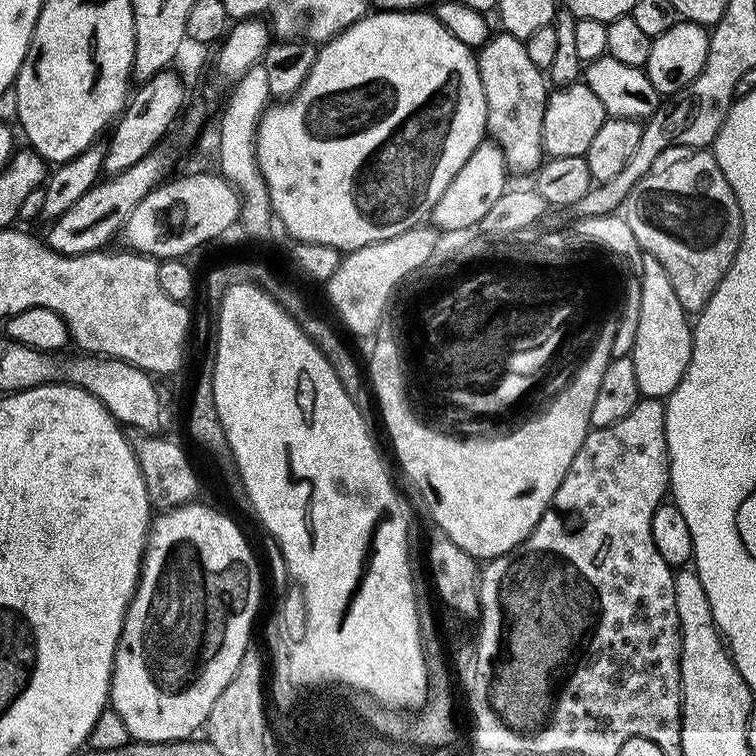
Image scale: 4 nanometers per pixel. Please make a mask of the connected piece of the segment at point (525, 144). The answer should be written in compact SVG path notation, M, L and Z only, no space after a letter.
M507 34L493 35L485 48L479 49L480 77L486 90L488 136L499 146L508 163L509 173L532 172L545 163L544 123L550 84L540 73L525 41Z

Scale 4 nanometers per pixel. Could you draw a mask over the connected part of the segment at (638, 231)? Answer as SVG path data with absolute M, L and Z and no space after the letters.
M692 150L681 156L684 156L681 160L669 159L661 163L646 178L642 178L642 182L630 190L622 215L626 222L630 222L630 230L634 230L634 238L638 238L645 254L662 262L662 270L666 270L670 283L674 285L674 294L678 294L682 310L699 314L706 310L710 298L714 298L718 286L722 286L722 278L726 278L734 266L734 258L742 246L744 223L738 198L730 182L726 182L722 166L718 166L715 151Z

